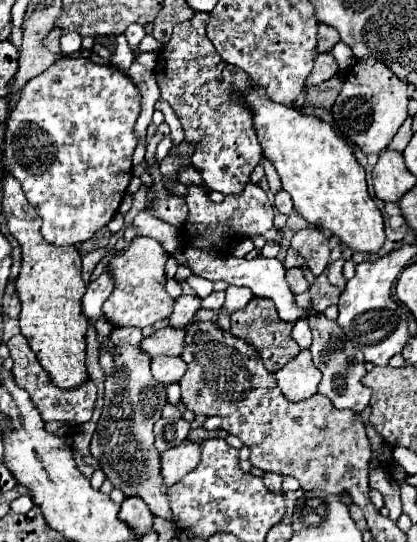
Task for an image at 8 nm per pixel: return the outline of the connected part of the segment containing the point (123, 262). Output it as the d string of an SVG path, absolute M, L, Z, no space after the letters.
M136 236L124 250L112 256L106 272L114 280L114 290L102 306L104 316L112 326L144 328L152 326L158 320L164 320L168 312L172 312L172 296L164 290L166 260L168 254L164 252L164 248L156 240L146 236Z

